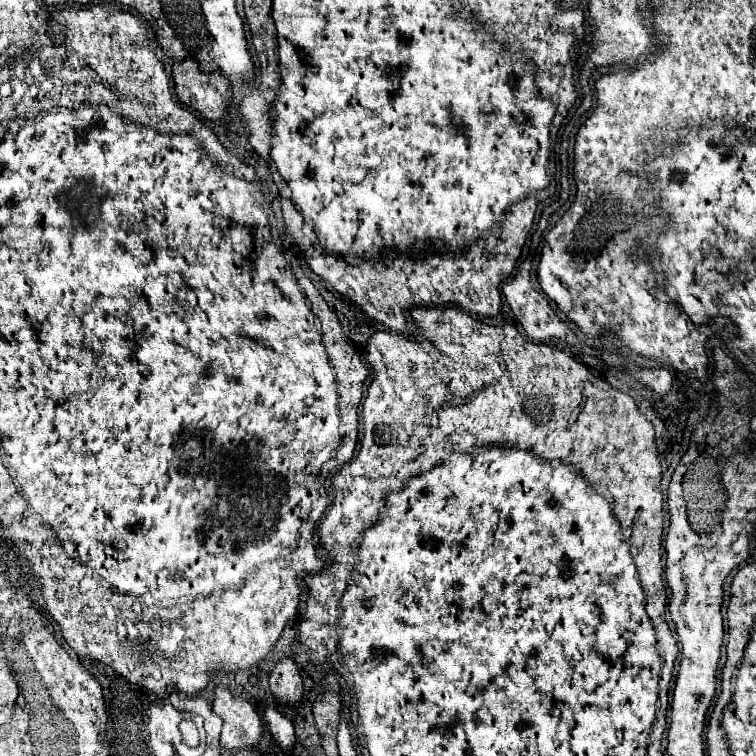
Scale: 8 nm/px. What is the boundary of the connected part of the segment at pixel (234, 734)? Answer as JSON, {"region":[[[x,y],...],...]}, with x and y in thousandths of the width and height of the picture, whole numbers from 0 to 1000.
{"region":[[[287,907],[282,942],[295,952],[292,989],[321,992],[337,987],[345,979],[348,952],[324,923],[311,921],[295,907]]]}

